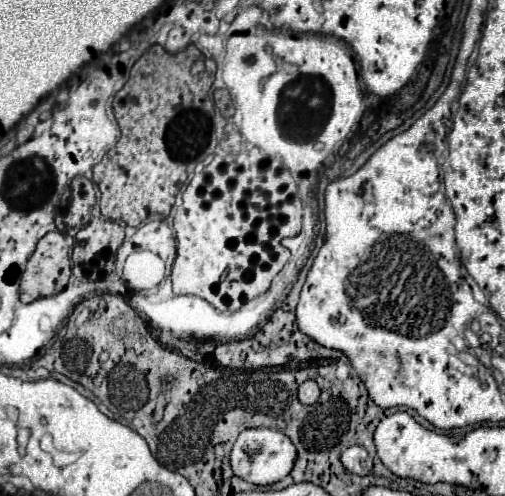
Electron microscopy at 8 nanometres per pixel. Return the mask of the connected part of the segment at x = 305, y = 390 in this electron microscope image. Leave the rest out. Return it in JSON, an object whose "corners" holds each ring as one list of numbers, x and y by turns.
{"corners":[[304,381,304,383,300,385,300,389,298,389,298,399,300,399,302,403,312,405,312,403,318,401,318,397,320,397,320,389,318,389,316,381]]}

